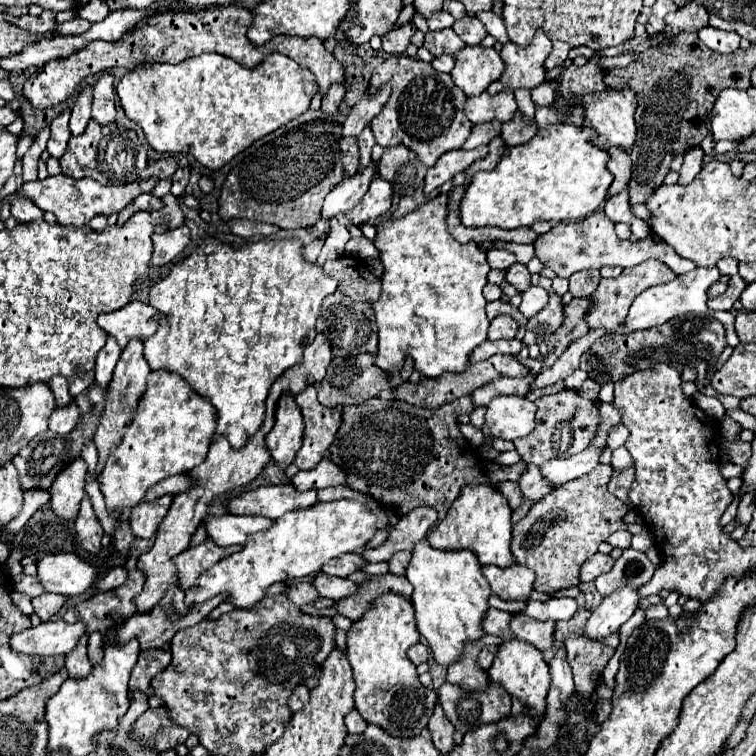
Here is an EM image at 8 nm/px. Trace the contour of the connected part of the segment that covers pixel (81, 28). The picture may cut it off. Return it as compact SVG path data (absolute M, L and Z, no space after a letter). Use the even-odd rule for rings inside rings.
M75 17L75 19L67 21L67 23L61 23L61 25L57 27L57 31L59 31L61 35L79 35L79 33L85 33L89 27L91 27L89 21L81 19L81 17Z

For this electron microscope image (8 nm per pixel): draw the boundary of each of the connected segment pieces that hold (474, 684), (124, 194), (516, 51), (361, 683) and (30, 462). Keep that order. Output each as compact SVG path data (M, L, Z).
M483 635L483 639L479 639L475 643L467 643L463 649L463 655L455 663L449 665L447 681L455 683L463 689L471 689L471 691L485 689L489 683L489 677L485 671L481 671L477 667L475 659L485 645L501 645L501 639L503 637L497 637L497 635Z
M55 175L55 177L47 177L43 181L31 181L25 183L17 193L9 195L9 199L13 199L15 195L25 195L29 197L39 209L43 211L51 211L57 217L57 223L61 225L73 225L73 227L83 227L87 225L95 215L111 215L111 213L119 213L123 207L127 207L137 195L141 193L151 193L151 189L155 187L157 179L151 177L147 181L133 181L133 183L125 183L125 185L117 185L117 187L105 187L101 183L97 183L91 177L85 179L73 179L73 177L65 177L65 175Z
M541 29L535 31L535 37L527 47L507 41L501 49L501 59L505 61L505 71L495 83L491 83L487 87L487 93L495 95L503 87L533 89L539 83L543 83L545 81L543 61L547 59L549 51L551 51L551 41L547 39L547 35Z
M385 593L347 631L347 659L355 679L355 709L367 723L383 727L389 735L407 739L427 727L427 719L437 703L437 693L419 683L415 665L407 659L407 649L419 641L419 631L411 601L397 593Z
M91 387L87 393L81 393L79 399L83 399L83 407L81 407L81 423L77 427L77 431L71 431L69 435L53 435L53 431L45 431L43 435L37 435L35 439L31 439L31 443L27 443L27 447L23 447L23 451L19 451L19 455L15 455L13 463L19 471L23 489L49 489L53 479L57 477L57 473L71 463L75 457L81 455L83 443L87 439L93 439L95 433L95 423L99 423L99 415L103 411L103 395L107 393L107 389L99 391L99 387Z

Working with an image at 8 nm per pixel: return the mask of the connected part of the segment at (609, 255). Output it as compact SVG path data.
M595 211L593 215L575 221L575 223L559 223L555 225L549 233L539 235L535 245L535 255L537 259L551 267L559 277L571 277L577 271L589 271L589 269L601 269L605 265L619 265L619 267L635 267L647 259L659 259L663 261L667 267L671 267L677 275L693 271L697 265L689 259L683 259L681 255L677 255L673 251L673 247L669 247L667 243L663 243L657 235L649 235L647 239L639 239L635 243L631 241L621 241L615 235L613 229L613 221L607 219L607 215L603 211Z

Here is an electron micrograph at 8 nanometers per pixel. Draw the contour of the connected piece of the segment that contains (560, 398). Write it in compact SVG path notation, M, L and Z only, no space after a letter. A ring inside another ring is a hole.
M561 391L555 395L545 395L535 401L537 405L537 425L535 429L521 437L515 439L515 449L521 455L521 459L529 465L539 465L555 457L569 457L575 453L581 453L587 449L597 433L599 427L599 407L593 401L583 399L575 391Z

